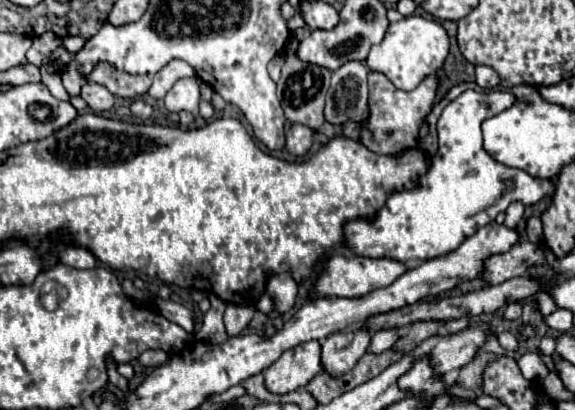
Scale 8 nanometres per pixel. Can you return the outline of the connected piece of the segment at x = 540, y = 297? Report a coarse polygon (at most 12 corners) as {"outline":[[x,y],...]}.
{"outline":[[540,289],[534,297],[540,313],[556,311],[554,299],[546,289]]}

